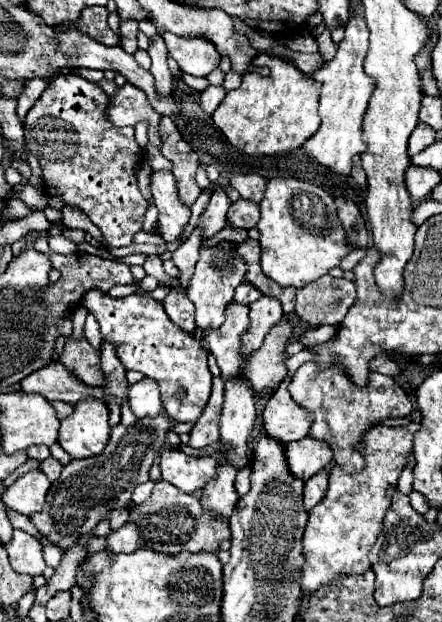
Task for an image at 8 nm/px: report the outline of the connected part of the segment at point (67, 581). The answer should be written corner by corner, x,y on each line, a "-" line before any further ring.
88,537
80,539
74,549
70,549
64,557
62,557
62,563
60,567
56,569
54,577
34,593
34,603
40,603
40,605
46,605
56,593
60,591
66,591
74,585
74,575
76,575
76,565
78,561
82,561
86,557
86,551
84,551
84,543
88,541

